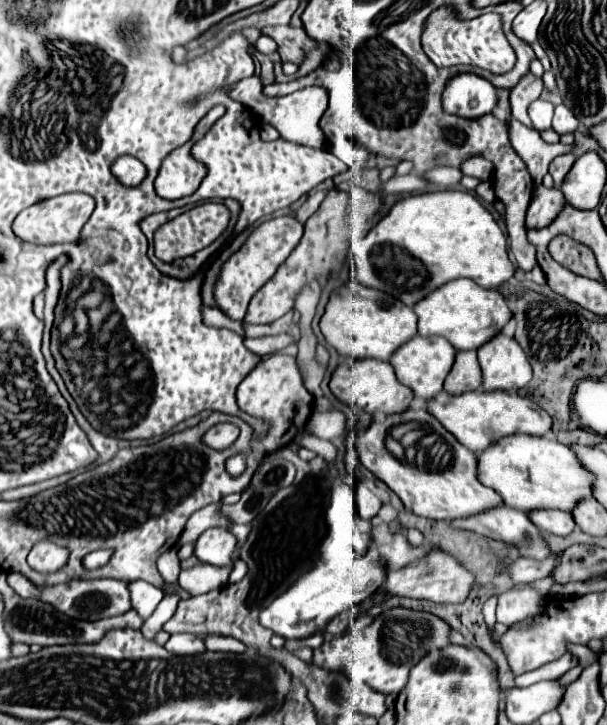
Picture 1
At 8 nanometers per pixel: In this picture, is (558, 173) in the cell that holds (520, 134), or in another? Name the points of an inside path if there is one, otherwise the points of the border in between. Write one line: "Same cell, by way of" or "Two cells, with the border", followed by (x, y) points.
Two cells, with the border (547, 173), (549, 169), (549, 164), (558, 155), (572, 151)

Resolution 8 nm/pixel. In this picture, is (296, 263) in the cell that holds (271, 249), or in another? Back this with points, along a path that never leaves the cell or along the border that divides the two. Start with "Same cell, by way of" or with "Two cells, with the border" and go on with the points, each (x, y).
Two cells, with the border (243, 321), (252, 297), (274, 277), (278, 267), (286, 261), (290, 253), (302, 240), (304, 225)

